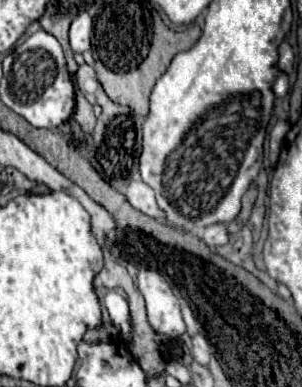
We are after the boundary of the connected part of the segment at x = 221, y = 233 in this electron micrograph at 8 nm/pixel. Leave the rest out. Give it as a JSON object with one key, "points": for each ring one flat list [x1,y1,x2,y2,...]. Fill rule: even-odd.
{"points":[[217,223,217,225,209,225,205,229,205,235,203,235,203,241,207,243,207,247,219,247,219,245,225,245,229,239,227,235,227,229,225,225]]}

